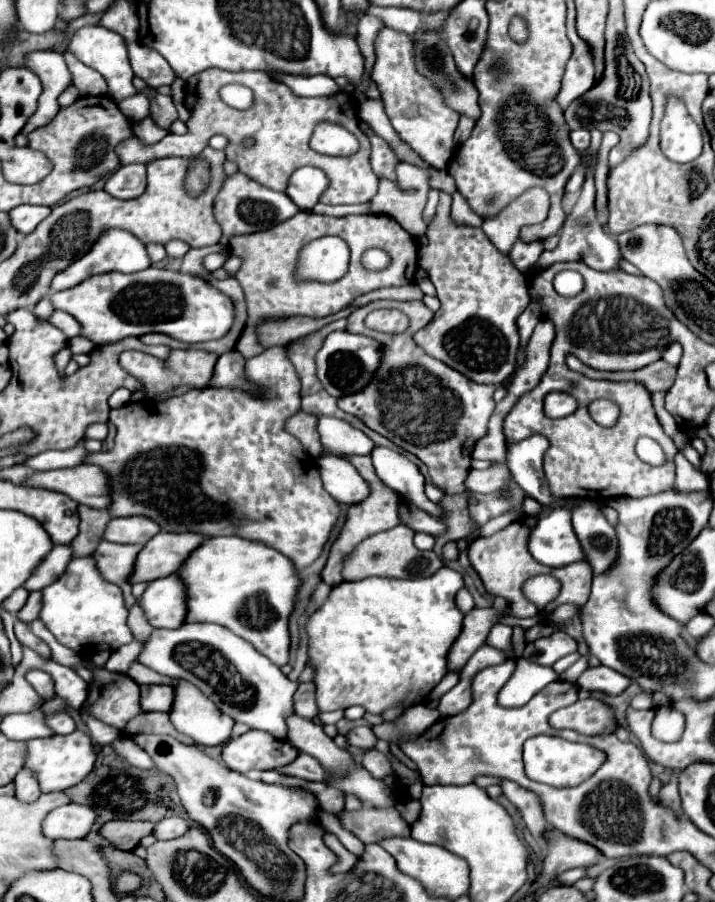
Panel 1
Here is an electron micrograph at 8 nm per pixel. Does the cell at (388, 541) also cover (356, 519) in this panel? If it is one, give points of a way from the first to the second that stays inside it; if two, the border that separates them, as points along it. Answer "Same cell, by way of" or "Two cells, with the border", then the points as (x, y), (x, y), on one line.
Two cells, with the border (343, 580), (341, 574), (343, 560), (358, 543), (372, 535), (376, 535), (376, 533), (392, 530), (394, 527), (402, 524)

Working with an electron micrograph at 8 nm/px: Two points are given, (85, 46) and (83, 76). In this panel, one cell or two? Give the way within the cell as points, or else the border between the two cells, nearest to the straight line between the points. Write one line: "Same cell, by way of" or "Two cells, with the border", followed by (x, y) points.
Two cells, with the border (68, 50), (84, 65), (95, 69), (104, 77), (107, 83), (107, 94)

